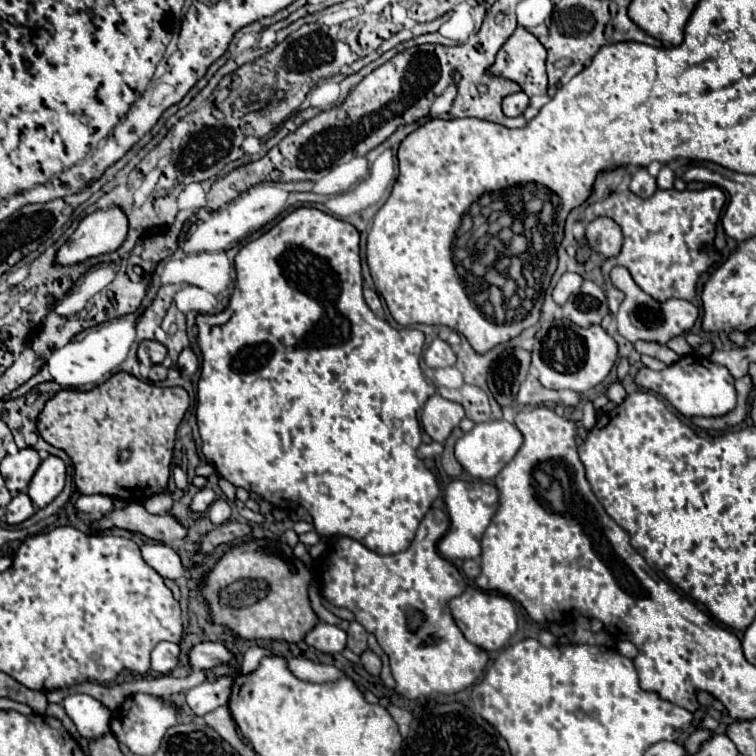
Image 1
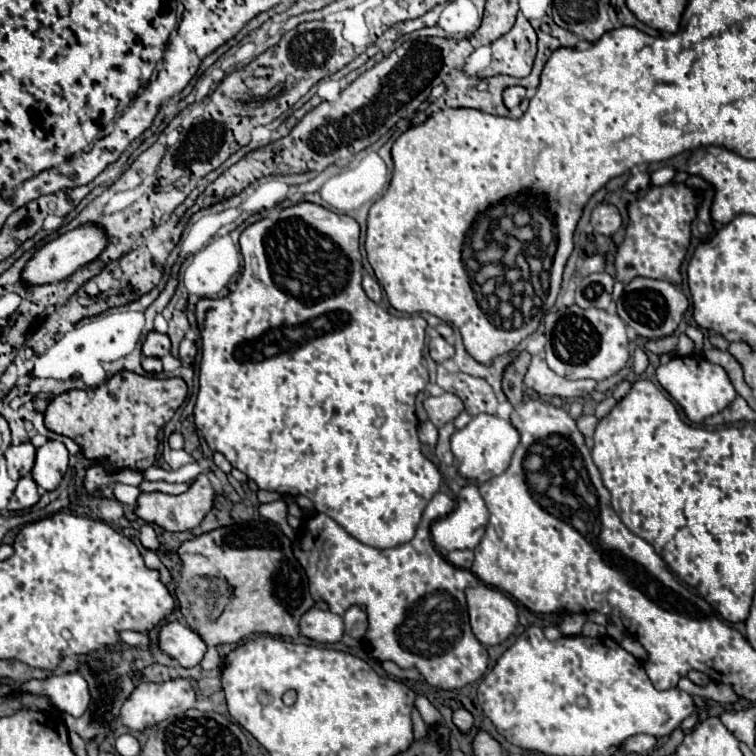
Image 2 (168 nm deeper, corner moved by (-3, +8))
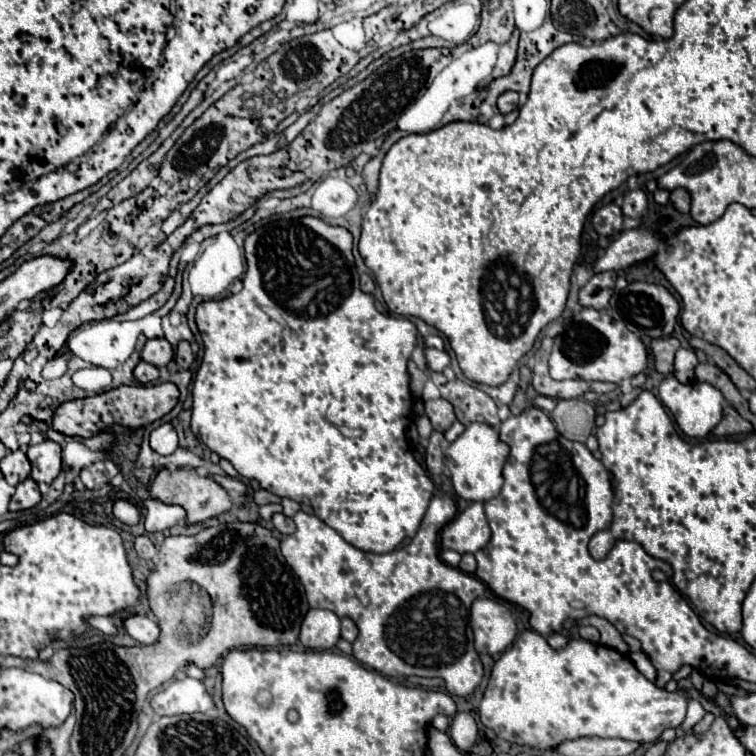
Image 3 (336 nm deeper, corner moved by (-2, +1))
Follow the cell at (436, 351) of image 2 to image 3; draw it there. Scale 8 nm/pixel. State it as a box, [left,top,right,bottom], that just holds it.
[425,349,449,371]

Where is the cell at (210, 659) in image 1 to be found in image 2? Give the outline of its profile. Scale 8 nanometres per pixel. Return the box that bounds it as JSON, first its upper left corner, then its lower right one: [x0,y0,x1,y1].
[158,622,206,668]

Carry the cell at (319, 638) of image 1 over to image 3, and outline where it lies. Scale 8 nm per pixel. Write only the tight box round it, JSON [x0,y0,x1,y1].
[299,609,341,649]

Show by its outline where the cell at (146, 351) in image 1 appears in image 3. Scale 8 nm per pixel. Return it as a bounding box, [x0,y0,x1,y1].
[141,339,173,367]

